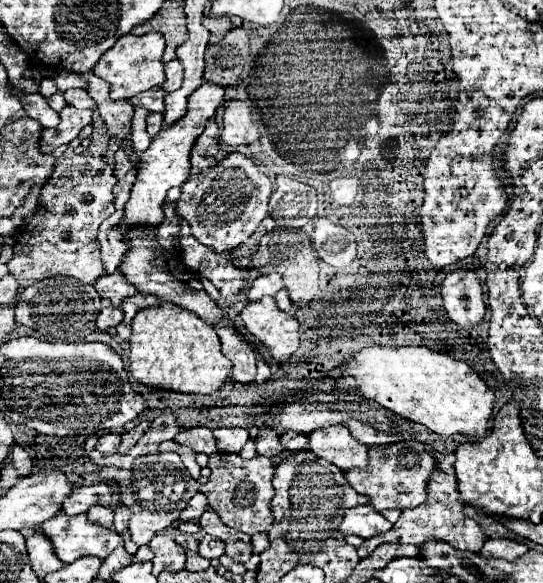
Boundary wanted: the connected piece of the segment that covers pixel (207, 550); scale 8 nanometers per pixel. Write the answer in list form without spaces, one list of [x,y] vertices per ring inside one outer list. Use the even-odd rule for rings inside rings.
[[[204,534],[204,538],[200,540],[200,554],[208,560],[212,558],[220,558],[224,554],[224,542],[220,542],[218,538],[212,538],[208,534]]]

